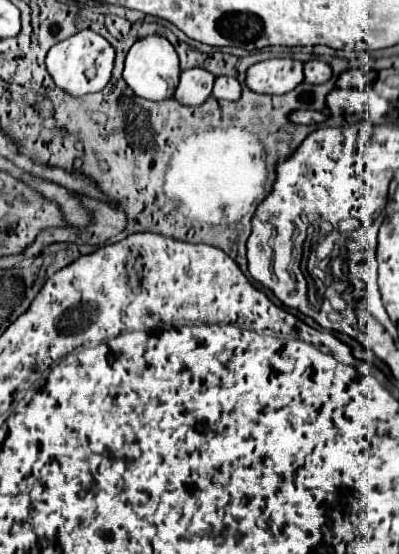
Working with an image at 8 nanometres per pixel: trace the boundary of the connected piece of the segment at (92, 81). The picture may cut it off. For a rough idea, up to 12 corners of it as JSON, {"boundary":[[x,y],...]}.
{"boundary":[[95,31],[53,45],[45,59],[69,95],[103,89],[115,49]]}

